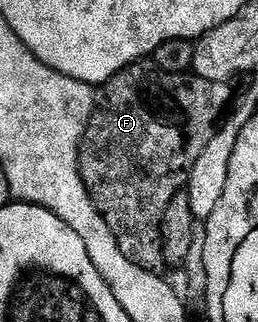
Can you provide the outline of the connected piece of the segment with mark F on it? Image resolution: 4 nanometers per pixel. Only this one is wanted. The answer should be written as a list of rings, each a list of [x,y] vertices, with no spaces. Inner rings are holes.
[[[149,61],[123,68],[118,75],[96,88],[93,112],[81,138],[81,149],[77,152],[77,172],[81,174],[95,209],[103,221],[107,221],[107,229],[111,229],[119,249],[123,249],[123,257],[135,261],[139,269],[147,269],[156,275],[166,270],[161,232],[163,213],[167,213],[171,197],[186,190],[195,161],[199,161],[203,149],[211,145],[211,137],[217,134],[235,95],[231,88],[229,83],[207,81],[192,73],[163,73],[163,69],[154,67]]]

